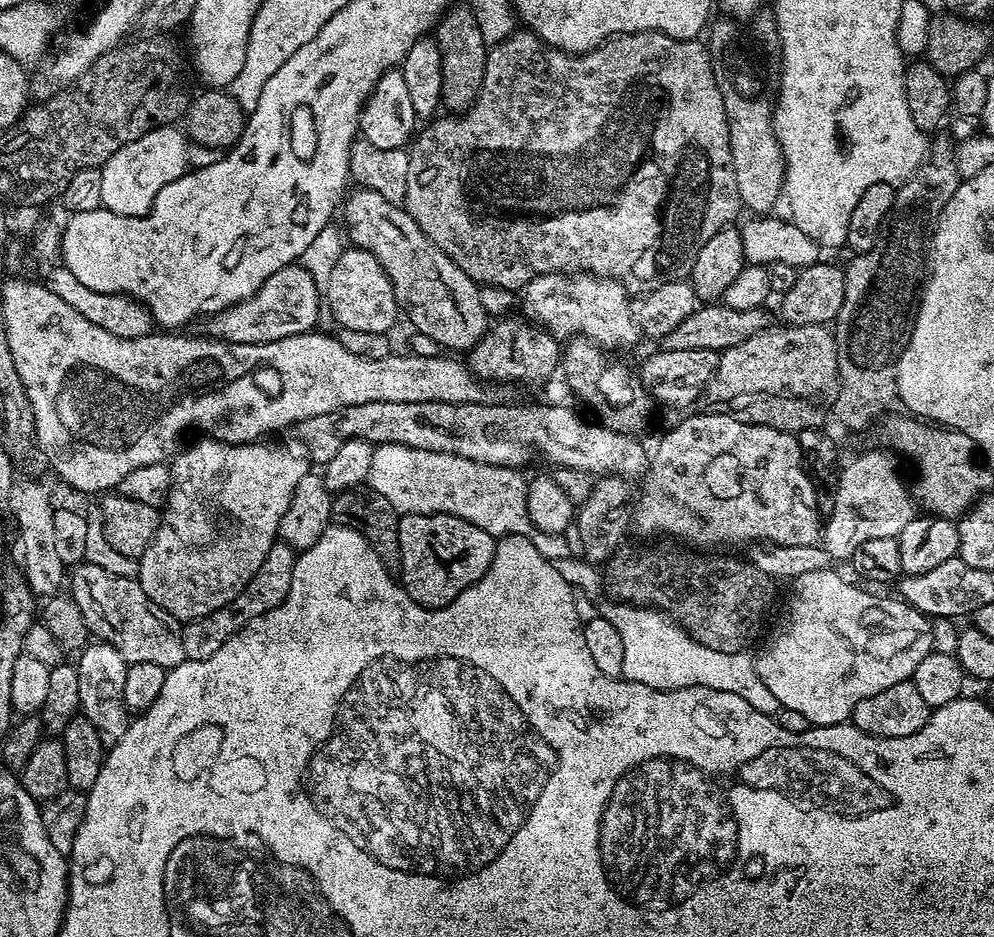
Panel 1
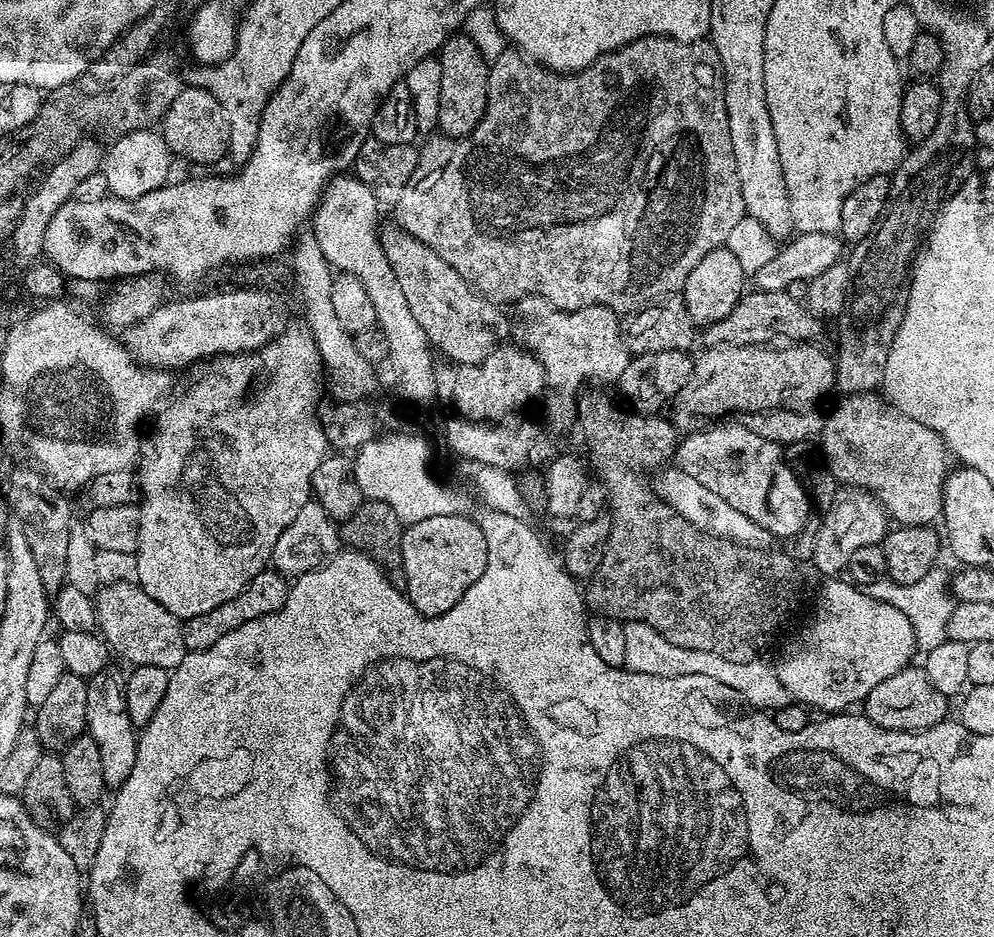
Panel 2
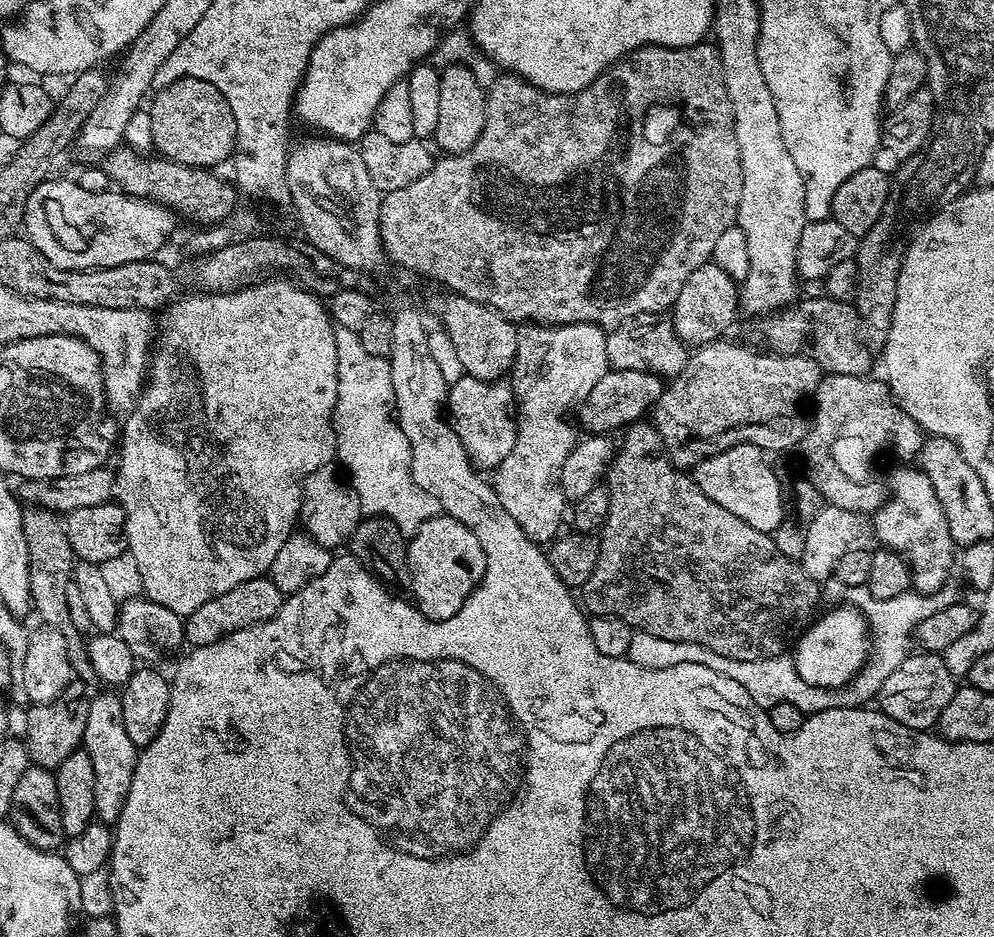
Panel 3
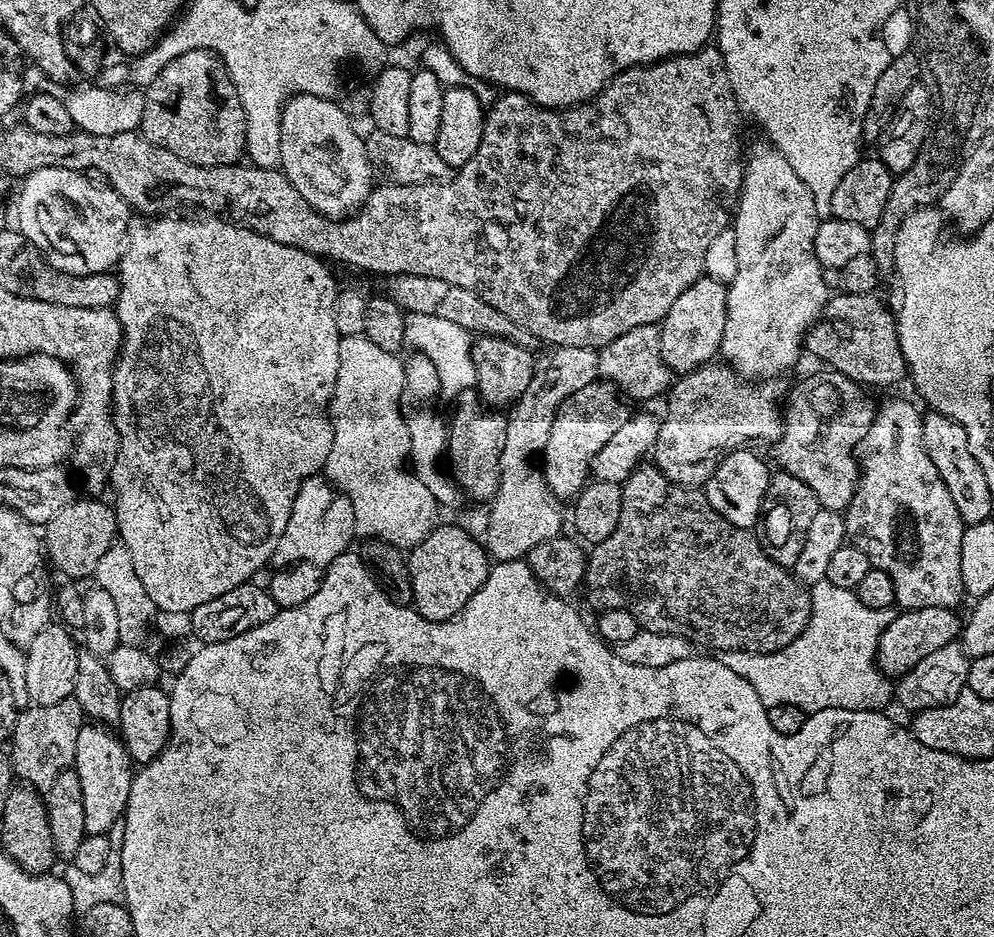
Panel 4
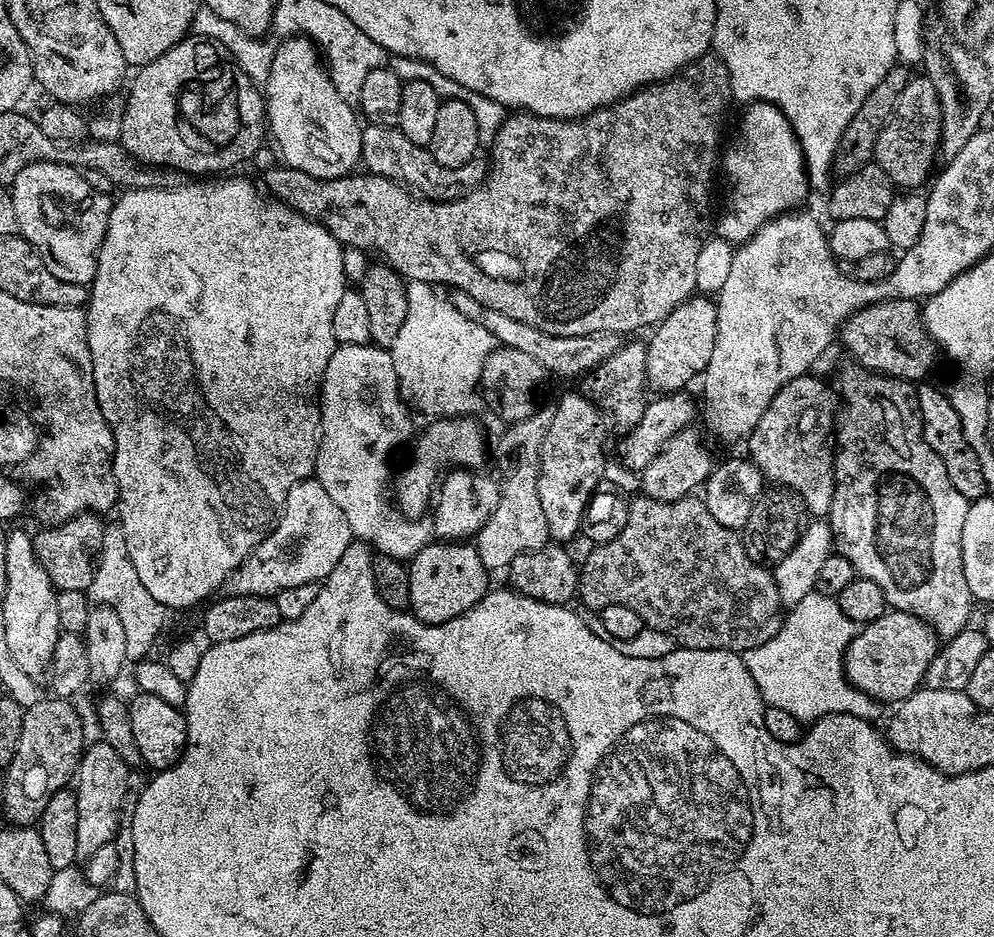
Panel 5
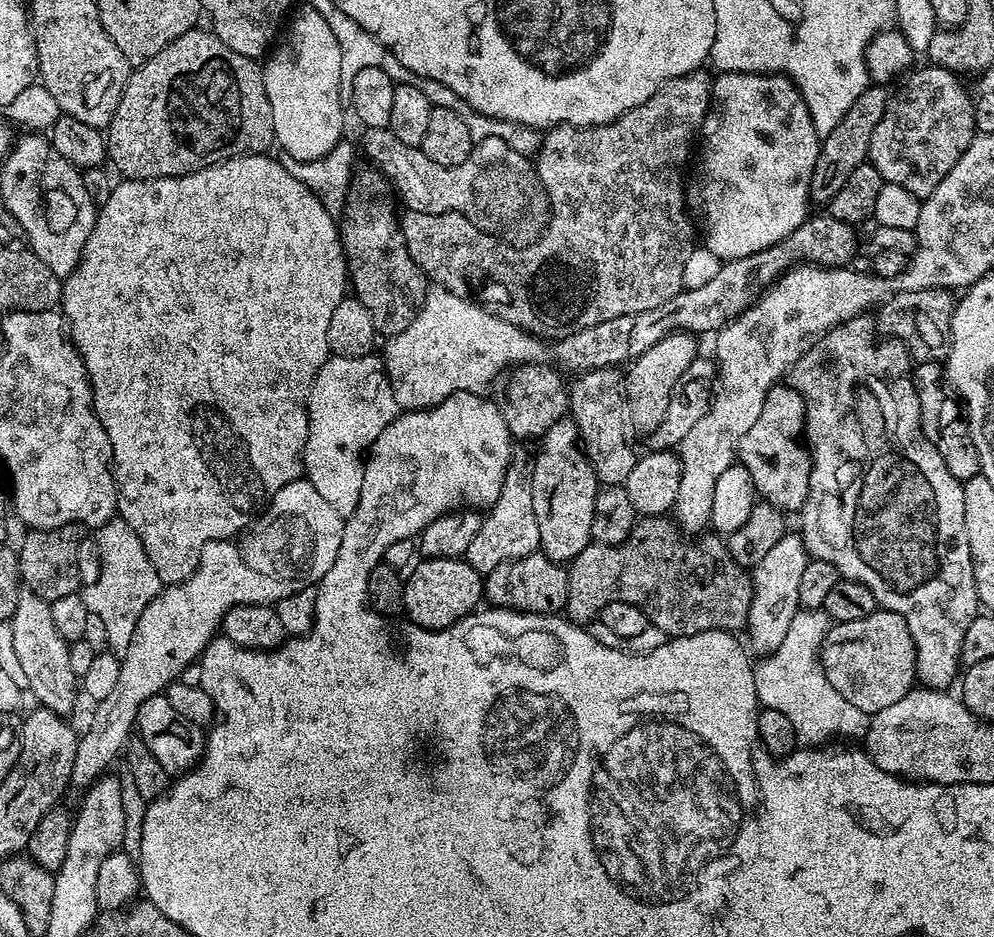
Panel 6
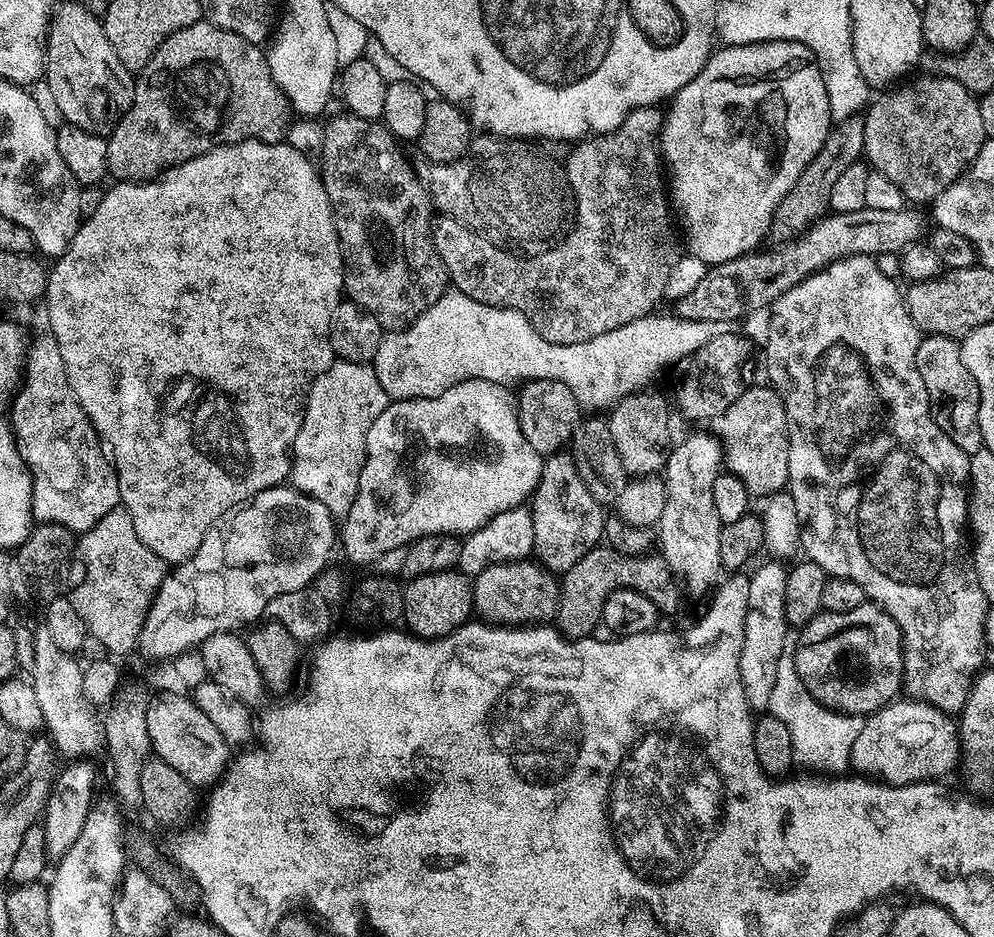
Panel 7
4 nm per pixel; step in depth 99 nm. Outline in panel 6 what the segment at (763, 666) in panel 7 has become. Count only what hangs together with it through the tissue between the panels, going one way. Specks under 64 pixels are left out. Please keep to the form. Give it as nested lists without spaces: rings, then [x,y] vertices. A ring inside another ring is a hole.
[[[785,534],[782,542],[776,543],[766,554],[766,558],[762,558],[762,562],[758,562],[758,566],[751,569],[752,601],[750,602],[746,633],[748,632],[749,640],[747,640],[747,643],[753,653],[767,654],[778,650],[778,646],[782,646],[782,638],[786,638],[786,630],[790,630],[790,622],[794,622],[797,612],[801,611],[801,606],[798,602],[798,581],[801,580],[802,570],[806,570],[810,557],[808,549],[804,546],[803,535],[795,535]]]

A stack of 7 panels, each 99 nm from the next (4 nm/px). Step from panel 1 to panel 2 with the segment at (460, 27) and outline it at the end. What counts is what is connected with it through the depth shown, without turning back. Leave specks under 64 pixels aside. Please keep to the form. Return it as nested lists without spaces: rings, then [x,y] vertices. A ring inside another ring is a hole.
[[[453,34],[440,48],[438,59],[442,66],[438,129],[443,135],[453,138],[471,136],[486,110],[489,61],[478,54],[478,46],[474,46],[474,42],[463,34]]]

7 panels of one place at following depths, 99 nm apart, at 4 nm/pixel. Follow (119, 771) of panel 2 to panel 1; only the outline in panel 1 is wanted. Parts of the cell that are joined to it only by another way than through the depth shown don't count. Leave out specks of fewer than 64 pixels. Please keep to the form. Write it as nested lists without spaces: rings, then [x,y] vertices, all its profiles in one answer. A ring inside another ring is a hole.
[[[103,642],[89,643],[79,656],[75,666],[78,670],[80,712],[87,720],[94,722],[94,730],[98,730],[105,742],[115,742],[126,734],[130,723],[130,713],[122,698],[129,663],[122,658],[122,654],[118,654],[118,650],[114,650],[114,646]]]

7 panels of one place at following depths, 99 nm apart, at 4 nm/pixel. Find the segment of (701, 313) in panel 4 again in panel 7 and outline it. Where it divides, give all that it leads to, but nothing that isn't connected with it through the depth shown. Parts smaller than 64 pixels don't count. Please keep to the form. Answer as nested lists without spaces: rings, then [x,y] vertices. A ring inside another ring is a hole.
[[[639,390],[624,396],[612,405],[606,419],[610,426],[610,438],[614,438],[614,450],[618,450],[618,458],[622,458],[622,466],[626,466],[629,477],[652,476],[659,473],[664,467],[666,449],[668,444],[668,408],[670,412],[670,400],[660,392],[648,392]]]

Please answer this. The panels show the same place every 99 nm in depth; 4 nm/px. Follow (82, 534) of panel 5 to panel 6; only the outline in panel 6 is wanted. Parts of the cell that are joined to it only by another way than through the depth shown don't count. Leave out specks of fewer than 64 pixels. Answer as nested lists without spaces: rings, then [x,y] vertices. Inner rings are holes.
[[[74,524],[63,528],[37,528],[25,531],[24,541],[18,544],[20,578],[23,587],[38,598],[49,602],[80,592],[80,532]]]

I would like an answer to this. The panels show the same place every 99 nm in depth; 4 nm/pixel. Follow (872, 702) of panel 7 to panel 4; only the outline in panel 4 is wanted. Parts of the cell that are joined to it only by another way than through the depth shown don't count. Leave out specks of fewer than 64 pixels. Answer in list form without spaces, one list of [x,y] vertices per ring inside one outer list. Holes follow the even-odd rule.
[[[926,606],[910,608],[893,615],[892,621],[882,630],[876,647],[876,667],[889,678],[906,675],[922,658],[929,657],[934,650],[941,649],[961,635],[962,620],[956,614],[951,608]]]

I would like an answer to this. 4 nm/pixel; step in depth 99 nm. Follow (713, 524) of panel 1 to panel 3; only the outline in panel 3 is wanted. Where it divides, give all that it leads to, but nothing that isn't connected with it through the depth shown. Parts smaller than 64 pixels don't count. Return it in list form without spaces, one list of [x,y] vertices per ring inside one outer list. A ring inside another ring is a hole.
[[[739,444],[725,452],[714,454],[697,464],[694,469],[694,479],[700,485],[702,494],[706,494],[722,510],[730,510],[742,518],[742,522],[750,522],[754,530],[775,533],[775,528],[784,520],[786,512],[786,492],[780,489],[780,480],[774,469],[768,465],[769,457],[763,448],[752,444]]]

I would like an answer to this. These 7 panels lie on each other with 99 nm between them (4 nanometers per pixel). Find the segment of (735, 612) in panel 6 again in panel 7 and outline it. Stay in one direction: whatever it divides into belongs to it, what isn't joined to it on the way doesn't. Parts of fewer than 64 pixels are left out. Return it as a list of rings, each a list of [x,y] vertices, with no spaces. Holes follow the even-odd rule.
[[[597,546],[591,548],[575,566],[570,566],[570,570],[563,573],[560,580],[560,605],[554,621],[560,635],[569,640],[582,640],[591,637],[596,629],[601,627],[602,606],[606,606],[606,598],[610,598],[610,594],[614,594],[614,590],[622,590],[623,588],[629,588],[638,594],[646,594],[646,598],[650,598],[650,602],[654,602],[654,606],[661,614],[676,612],[680,608],[680,590],[682,592],[682,588],[678,583],[676,573],[664,561],[663,556],[659,554],[627,556],[621,552],[615,552],[613,548]]]

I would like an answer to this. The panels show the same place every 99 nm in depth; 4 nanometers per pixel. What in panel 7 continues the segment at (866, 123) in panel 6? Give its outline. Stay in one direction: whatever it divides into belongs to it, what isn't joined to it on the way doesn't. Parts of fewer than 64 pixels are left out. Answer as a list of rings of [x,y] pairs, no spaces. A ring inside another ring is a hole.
[[[857,114],[838,120],[833,123],[832,129],[828,132],[826,142],[822,142],[822,150],[814,154],[814,158],[802,170],[798,182],[790,190],[780,203],[776,215],[772,219],[771,235],[777,236],[777,241],[783,242],[792,240],[811,228],[817,220],[829,215],[830,212],[830,190],[834,182],[850,166],[854,166],[864,156],[864,117]]]

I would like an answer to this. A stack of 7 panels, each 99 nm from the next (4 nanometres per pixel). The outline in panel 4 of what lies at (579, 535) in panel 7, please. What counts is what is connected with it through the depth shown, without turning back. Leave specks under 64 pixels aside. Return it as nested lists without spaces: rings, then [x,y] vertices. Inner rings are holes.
[[[597,378],[590,386],[570,394],[557,410],[550,426],[550,438],[542,453],[544,481],[557,501],[571,501],[590,480],[590,469],[594,454],[610,442],[610,437],[625,424],[630,415],[629,401],[619,388],[603,378]]]

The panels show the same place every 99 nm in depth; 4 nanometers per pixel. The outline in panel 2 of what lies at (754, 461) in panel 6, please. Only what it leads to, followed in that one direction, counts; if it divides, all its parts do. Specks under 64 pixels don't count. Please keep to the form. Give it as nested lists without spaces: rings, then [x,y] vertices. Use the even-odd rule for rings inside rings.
[[[849,392],[824,417],[824,429],[818,437],[822,464],[841,485],[863,488],[873,493],[884,511],[897,525],[923,528],[937,523],[944,515],[944,483],[950,471],[950,449],[930,426],[914,422],[910,414],[902,414],[883,395],[876,392]]]

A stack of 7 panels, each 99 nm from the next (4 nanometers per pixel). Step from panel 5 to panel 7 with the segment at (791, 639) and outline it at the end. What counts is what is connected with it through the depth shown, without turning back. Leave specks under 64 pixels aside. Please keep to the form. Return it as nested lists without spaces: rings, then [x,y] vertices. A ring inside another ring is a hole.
[[[784,655],[778,662],[778,674],[770,690],[770,702],[767,711],[774,718],[782,718],[790,730],[790,739],[794,742],[794,758],[801,769],[816,774],[844,774],[849,771],[852,762],[854,742],[858,730],[862,730],[864,720],[859,715],[833,710],[816,700],[806,690],[802,678],[798,678],[791,655]]]

